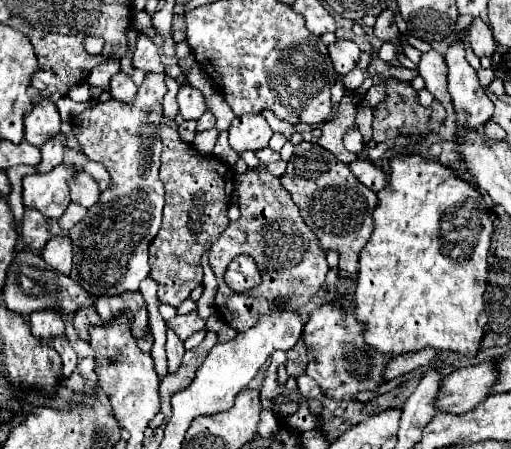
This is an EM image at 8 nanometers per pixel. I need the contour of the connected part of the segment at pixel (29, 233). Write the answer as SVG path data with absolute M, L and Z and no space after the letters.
M25 208L25 218L21 224L21 238L25 242L25 250L37 252L41 250L47 240L49 240L49 218L41 216L41 212L37 212L35 208Z

